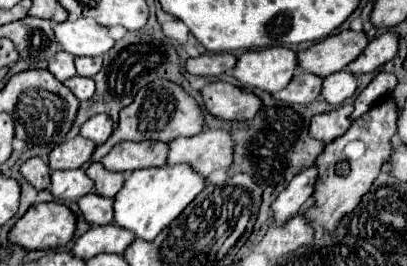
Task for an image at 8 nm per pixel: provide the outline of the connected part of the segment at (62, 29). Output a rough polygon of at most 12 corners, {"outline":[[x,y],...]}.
{"outline":[[91,18],[53,28],[61,50],[73,56],[105,54],[115,42]]}

